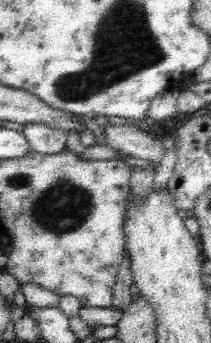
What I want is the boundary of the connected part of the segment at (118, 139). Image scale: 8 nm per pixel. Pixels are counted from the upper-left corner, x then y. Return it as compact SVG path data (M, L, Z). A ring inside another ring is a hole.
M114 120L108 125L101 125L101 129L105 134L104 143L109 147L124 156L131 155L137 159L151 161L155 163L155 168L159 165L163 157L163 146L159 140L151 137L147 131L143 131L138 122Z

